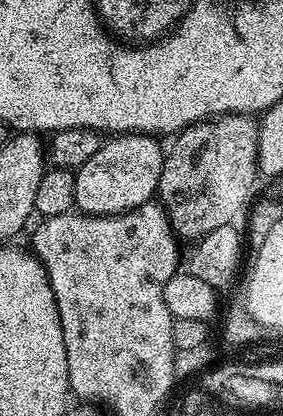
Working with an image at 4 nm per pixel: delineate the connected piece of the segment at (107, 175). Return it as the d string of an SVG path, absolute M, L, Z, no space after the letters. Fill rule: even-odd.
M145 132L113 134L88 162L76 169L75 208L89 216L117 216L150 203L156 197L159 174L163 170L166 149L162 141Z

